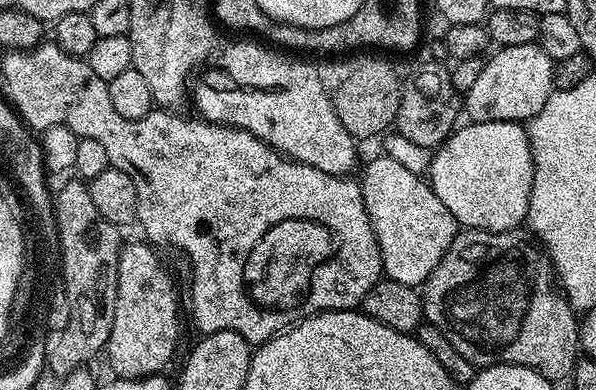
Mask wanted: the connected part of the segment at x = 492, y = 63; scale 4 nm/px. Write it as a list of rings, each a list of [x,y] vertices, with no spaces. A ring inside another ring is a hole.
[[[540,43],[524,44],[523,46],[498,47],[493,57],[488,57],[483,66],[483,74],[471,86],[469,92],[464,93],[463,108],[468,119],[473,122],[484,122],[486,120],[511,120],[514,122],[528,122],[532,120],[539,110],[543,110],[543,102],[555,90],[553,87],[553,66],[554,60],[550,58]]]

